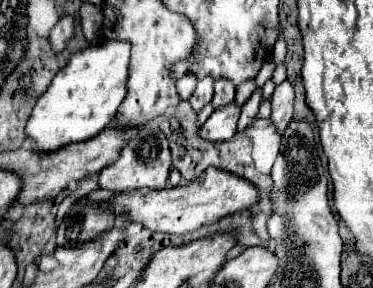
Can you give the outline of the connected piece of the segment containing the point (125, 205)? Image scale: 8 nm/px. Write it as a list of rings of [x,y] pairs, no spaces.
[[[208,167],[196,181],[190,181],[180,187],[168,187],[168,189],[136,189],[132,193],[120,193],[116,195],[110,205],[116,213],[128,213],[130,221],[142,223],[144,227],[160,233],[172,233],[172,235],[184,235],[192,233],[202,225],[214,223],[224,215],[230,215],[234,211],[250,209],[260,201],[260,191],[254,183],[240,175],[232,175],[230,171]]]

